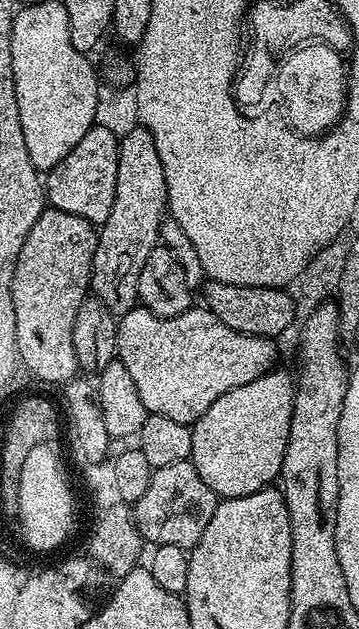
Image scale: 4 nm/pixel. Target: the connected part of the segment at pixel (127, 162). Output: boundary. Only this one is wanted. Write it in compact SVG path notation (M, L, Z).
M138 126L127 135L120 137L117 150L117 181L115 182L115 202L111 214L100 229L97 249L93 259L93 278L91 292L101 305L114 314L130 312L138 303L139 273L151 250L158 247L161 222L167 216L167 180L163 178L163 166L159 162L159 150L155 150L155 138L146 128Z

